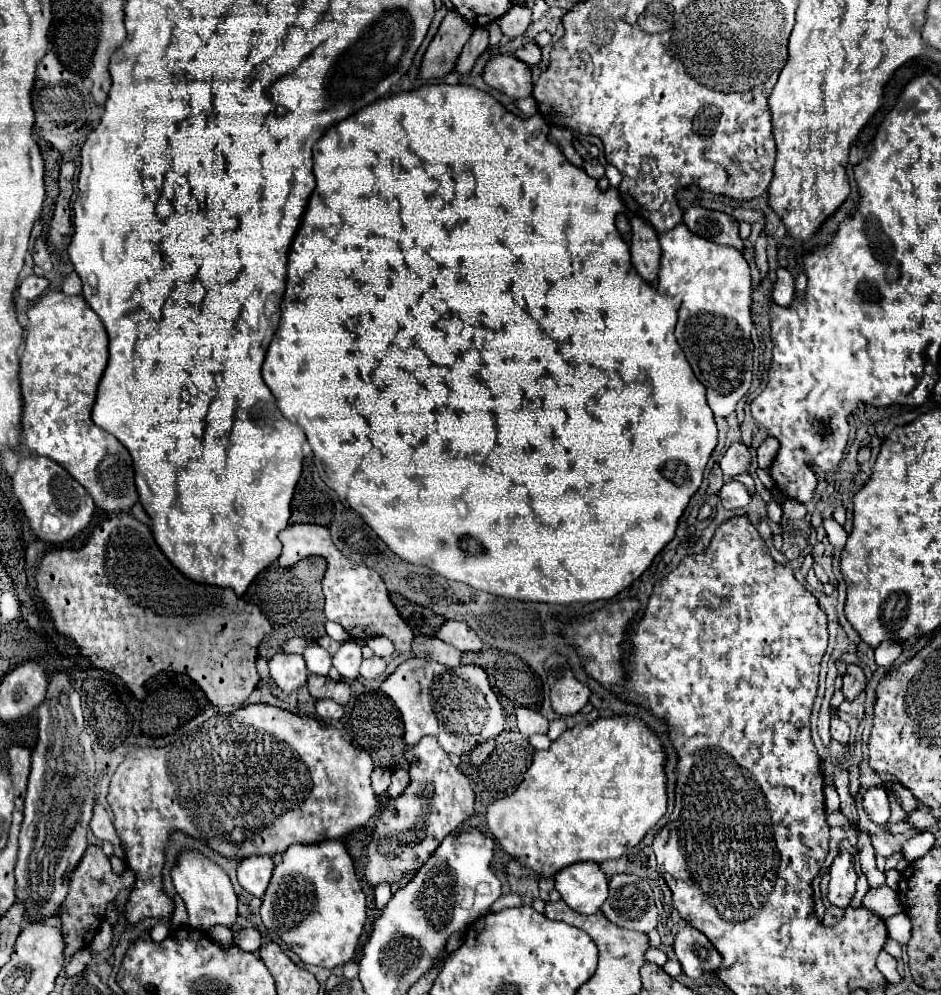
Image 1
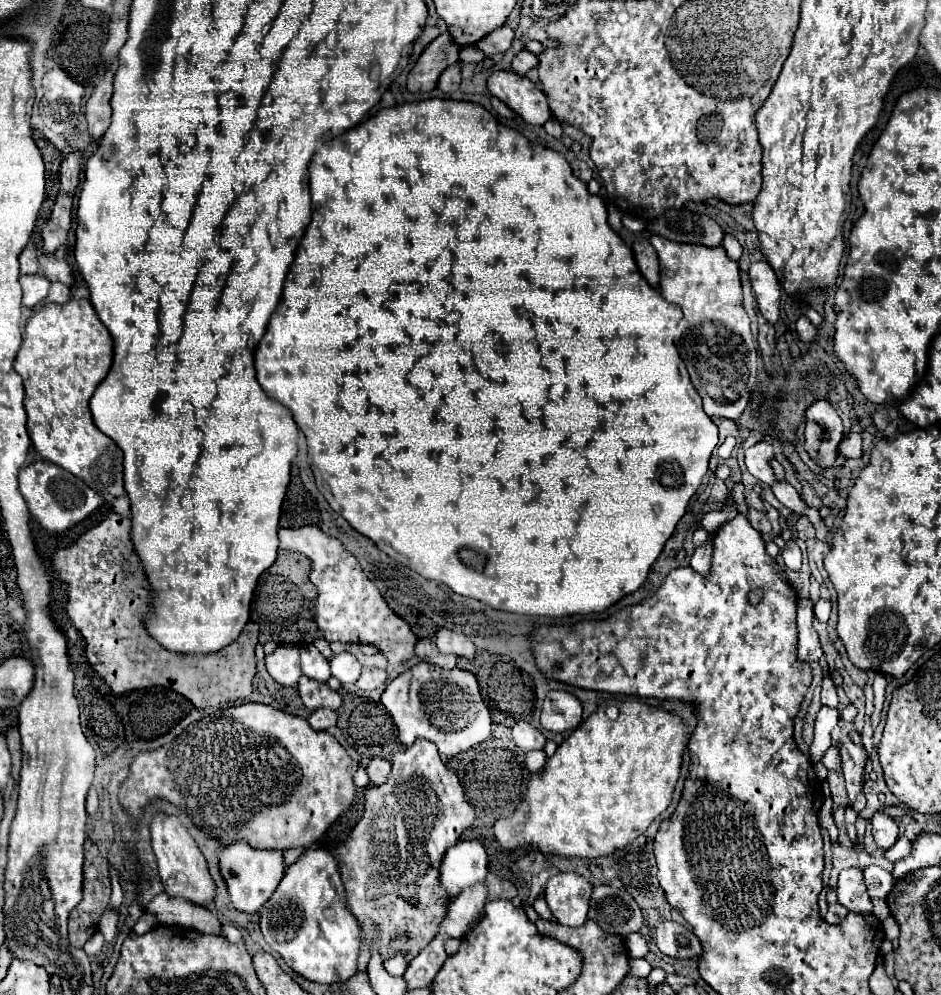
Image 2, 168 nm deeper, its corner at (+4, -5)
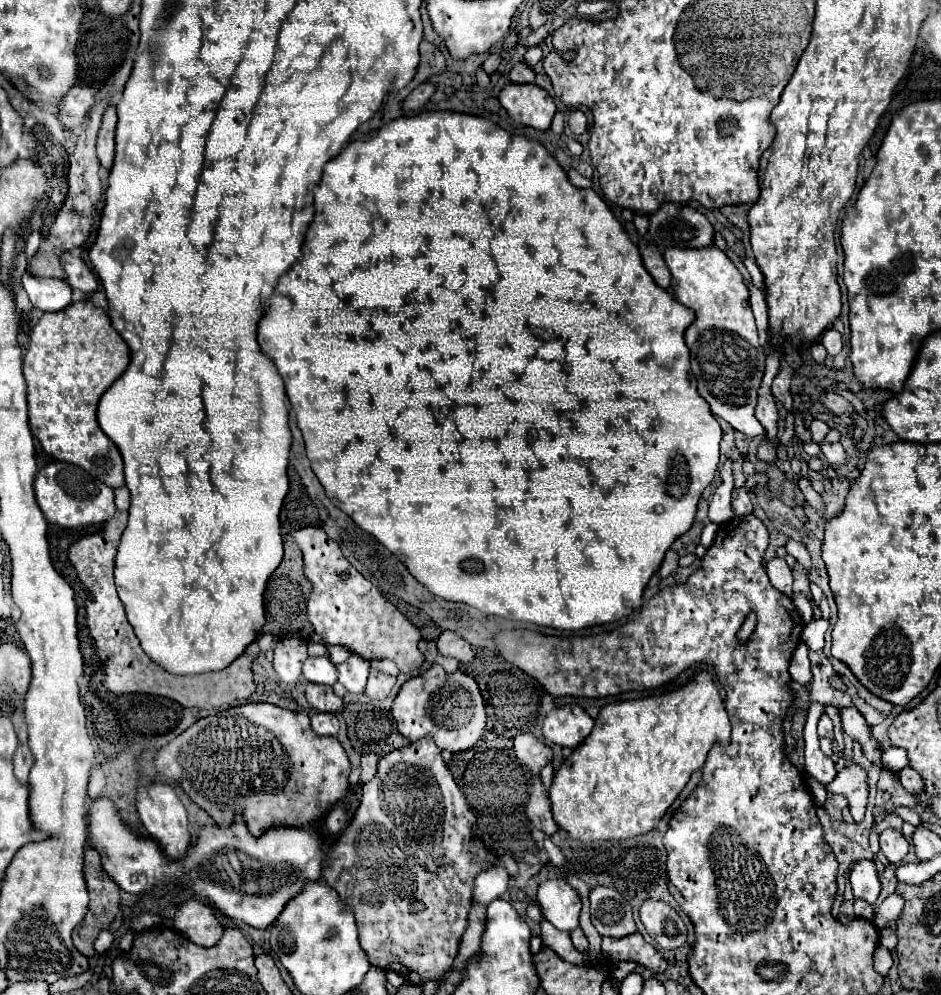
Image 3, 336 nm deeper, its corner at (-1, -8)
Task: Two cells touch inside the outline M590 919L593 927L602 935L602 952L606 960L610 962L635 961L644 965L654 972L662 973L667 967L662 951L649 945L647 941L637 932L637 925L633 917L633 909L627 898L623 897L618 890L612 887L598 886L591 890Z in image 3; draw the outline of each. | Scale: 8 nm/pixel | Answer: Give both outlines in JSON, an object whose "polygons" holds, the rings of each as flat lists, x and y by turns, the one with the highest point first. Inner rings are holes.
{"polygons":[[[598,886,590,893,590,919,599,935,619,938,637,932,631,903,618,890]],[[638,932,619,938,602,936,602,952,612,963,635,961,657,973,662,973,667,967,662,951,649,945]]]}

